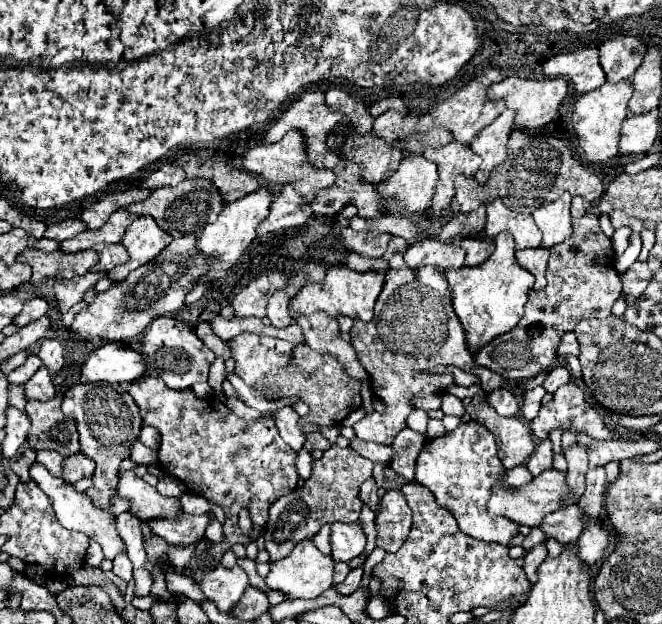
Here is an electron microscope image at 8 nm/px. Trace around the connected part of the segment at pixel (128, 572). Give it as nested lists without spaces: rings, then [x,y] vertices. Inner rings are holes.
[[[126,551],[120,553],[120,555],[112,561],[112,571],[114,571],[120,579],[124,579],[126,583],[132,583],[132,581],[134,581],[134,577],[132,577],[132,563],[130,563]]]

